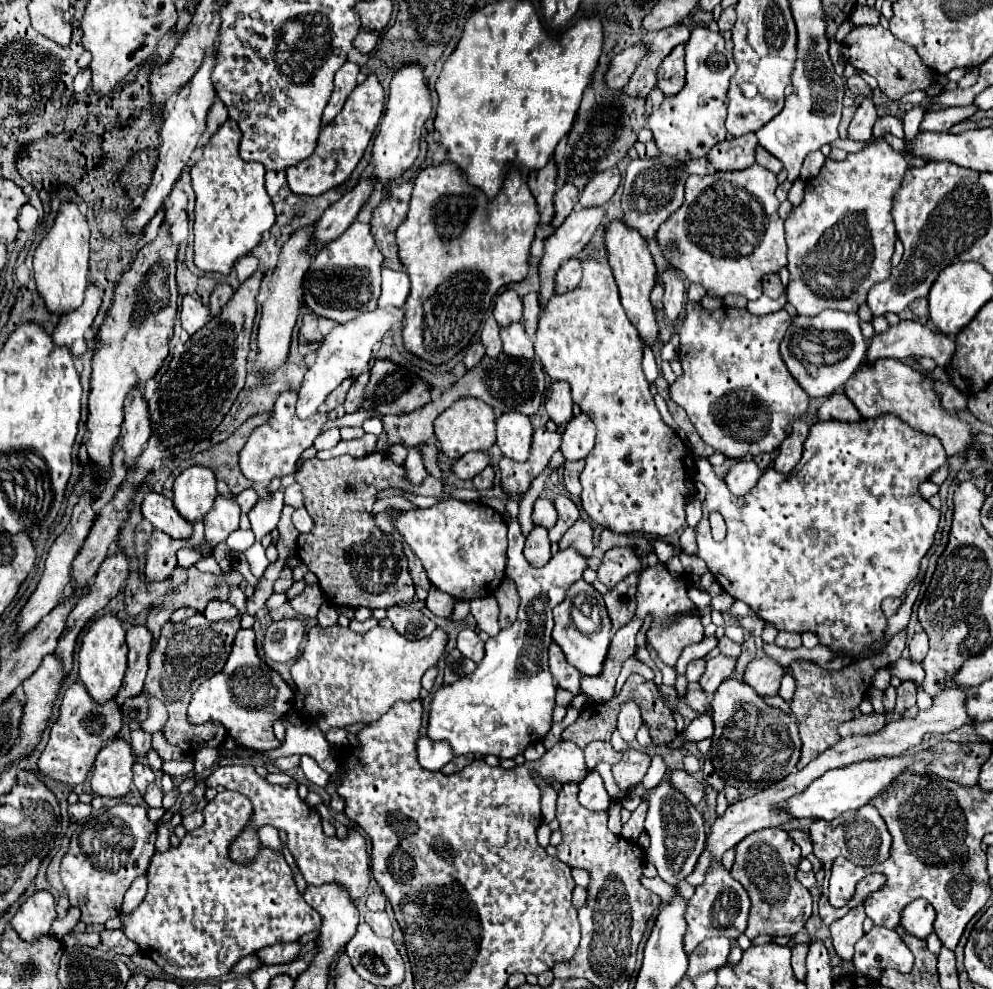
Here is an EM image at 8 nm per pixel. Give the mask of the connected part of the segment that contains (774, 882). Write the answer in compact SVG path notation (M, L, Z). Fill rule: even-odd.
M763 829L763 831L747 835L735 849L737 849L737 857L731 867L731 875L749 891L749 897L751 897L751 913L749 913L749 925L745 935L749 939L755 939L757 935L795 937L797 933L801 933L805 921L811 917L811 893L795 877L799 869L799 861L801 861L801 849L797 849L789 833L783 829Z

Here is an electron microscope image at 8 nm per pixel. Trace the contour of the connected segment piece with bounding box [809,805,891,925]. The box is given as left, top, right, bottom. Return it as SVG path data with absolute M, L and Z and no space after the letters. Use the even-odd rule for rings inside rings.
M865 805L865 807L857 809L857 813L843 813L841 817L833 819L833 821L821 821L821 819L817 819L817 821L813 821L813 825L811 825L809 831L811 831L813 849L815 849L813 853L815 853L817 859L823 863L823 869L825 869L822 885L823 894L819 900L819 915L821 915L821 919L823 919L825 925L831 925L835 919L847 915L847 911L851 909L849 905L859 905L859 901L857 901L857 903L851 901L851 903L847 903L845 907L839 907L839 909L833 907L833 905L829 905L827 892L831 876L831 863L835 861L835 857L845 857L845 859L849 859L851 863L857 863L857 865L861 865L861 867L877 865L877 863L889 859L889 853L891 853L891 835L889 835L887 825L883 823L881 815L877 813L877 809L875 809L873 805ZM865 823L873 825L873 829L877 831L877 839L875 839L875 833L871 831L871 827L867 827Z

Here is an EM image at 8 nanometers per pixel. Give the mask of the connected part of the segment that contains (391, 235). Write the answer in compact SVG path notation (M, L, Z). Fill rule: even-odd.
M385 197L381 199L379 205L373 207L373 217L371 217L371 233L375 237L375 243L379 251L383 253L385 261L383 267L389 267L393 271L401 269L401 261L397 255L397 243L395 243L395 229L407 215L407 203L395 199L395 197Z

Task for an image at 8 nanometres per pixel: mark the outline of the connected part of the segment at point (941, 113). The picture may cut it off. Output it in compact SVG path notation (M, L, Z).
M975 105L967 107L945 107L937 111L927 111L921 121L921 131L949 131L951 125L969 119L977 111Z

